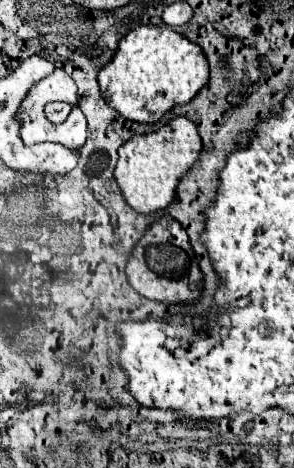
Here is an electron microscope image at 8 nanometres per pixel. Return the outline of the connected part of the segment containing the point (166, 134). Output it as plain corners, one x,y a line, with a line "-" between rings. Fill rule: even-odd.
185,116
173,118
157,132
131,136
131,140
119,148
119,162
113,174
125,202
141,214
151,214
171,204
177,182
193,166
193,162
197,162
201,146
197,126

